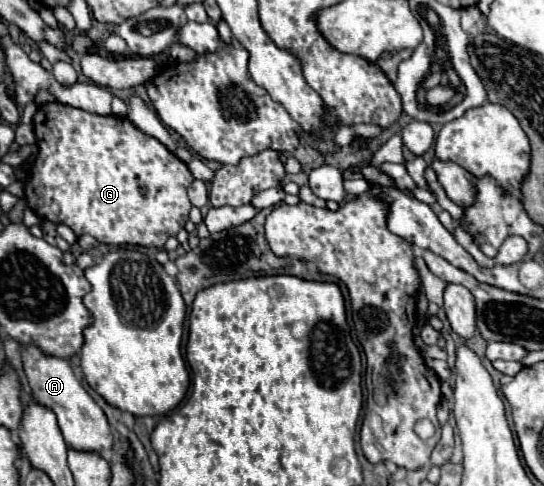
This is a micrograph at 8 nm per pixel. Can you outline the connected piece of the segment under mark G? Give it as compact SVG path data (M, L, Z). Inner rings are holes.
M47 103L37 109L33 127L39 151L27 173L25 201L37 217L65 223L77 237L87 233L107 245L163 247L167 237L177 235L185 227L191 209L187 187L193 183L193 175L163 143L139 131L129 119L117 115L101 117L63 103Z

